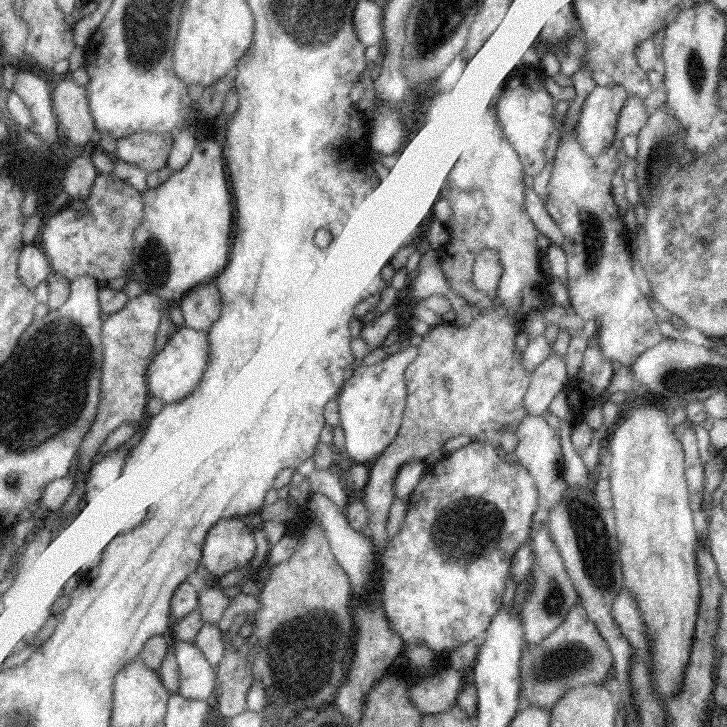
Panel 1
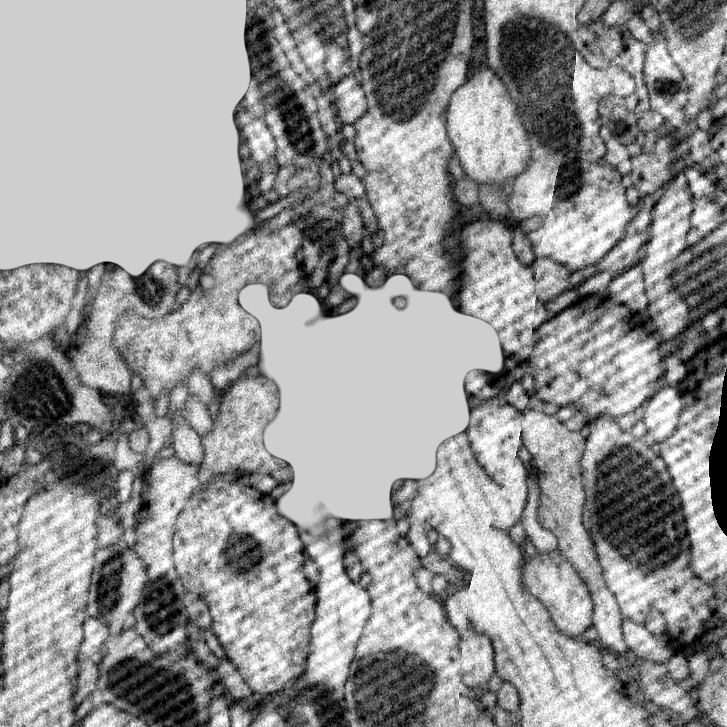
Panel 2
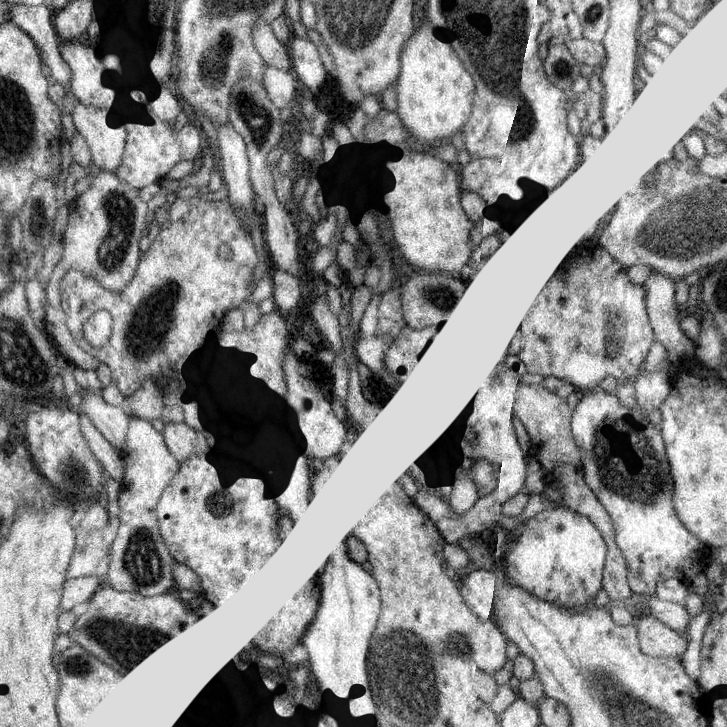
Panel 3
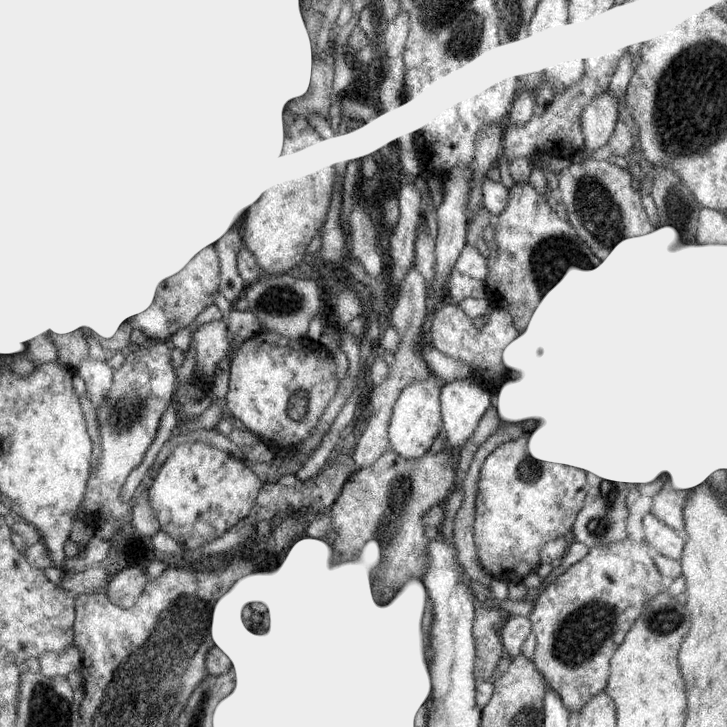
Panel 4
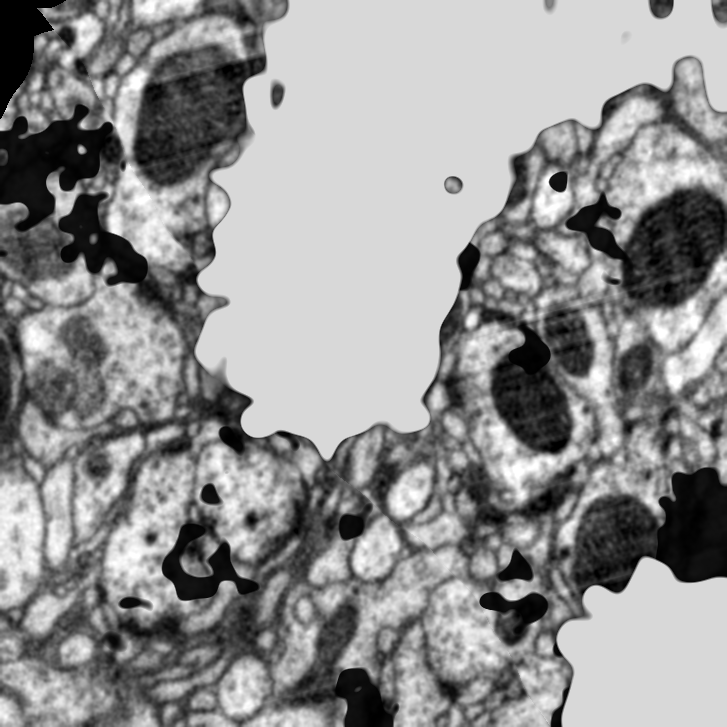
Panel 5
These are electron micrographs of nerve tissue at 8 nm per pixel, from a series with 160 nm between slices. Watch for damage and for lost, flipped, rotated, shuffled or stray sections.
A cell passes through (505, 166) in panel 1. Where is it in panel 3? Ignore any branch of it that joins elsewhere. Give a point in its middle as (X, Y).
(181, 289)

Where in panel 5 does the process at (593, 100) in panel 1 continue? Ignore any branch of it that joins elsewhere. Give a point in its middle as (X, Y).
(571, 253)

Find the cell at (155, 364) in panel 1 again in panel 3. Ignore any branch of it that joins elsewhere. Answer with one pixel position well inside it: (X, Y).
(487, 409)

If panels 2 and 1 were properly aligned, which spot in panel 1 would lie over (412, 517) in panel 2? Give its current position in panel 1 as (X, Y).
(302, 470)

